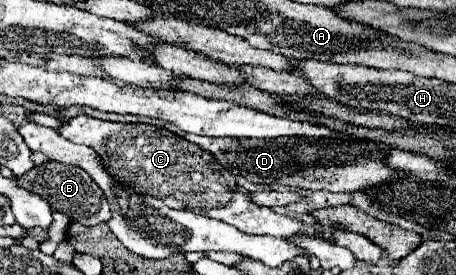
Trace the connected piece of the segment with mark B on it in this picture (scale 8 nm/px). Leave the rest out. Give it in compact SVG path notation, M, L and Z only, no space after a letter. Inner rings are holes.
M46 162L42 166L32 168L22 180L18 180L22 186L30 188L30 192L38 192L40 196L46 196L46 200L52 204L54 210L64 212L70 216L70 220L80 222L84 226L94 226L100 222L110 220L110 208L104 192L98 188L98 184L78 166L62 164L62 162Z

